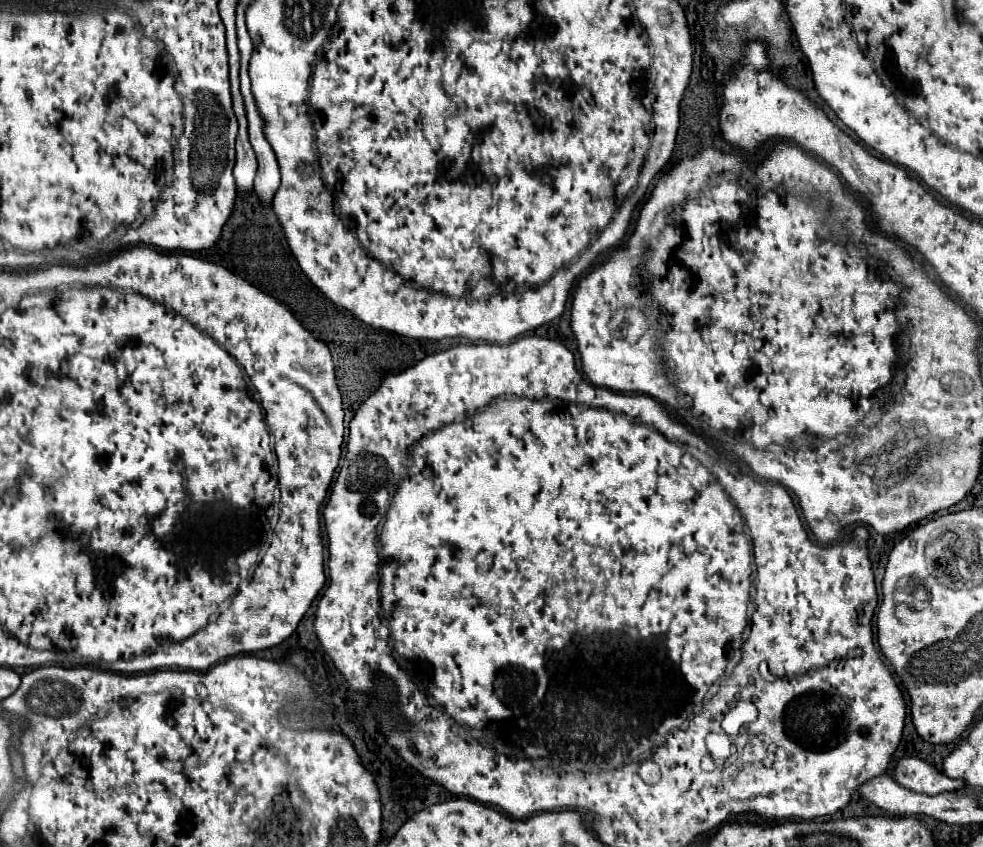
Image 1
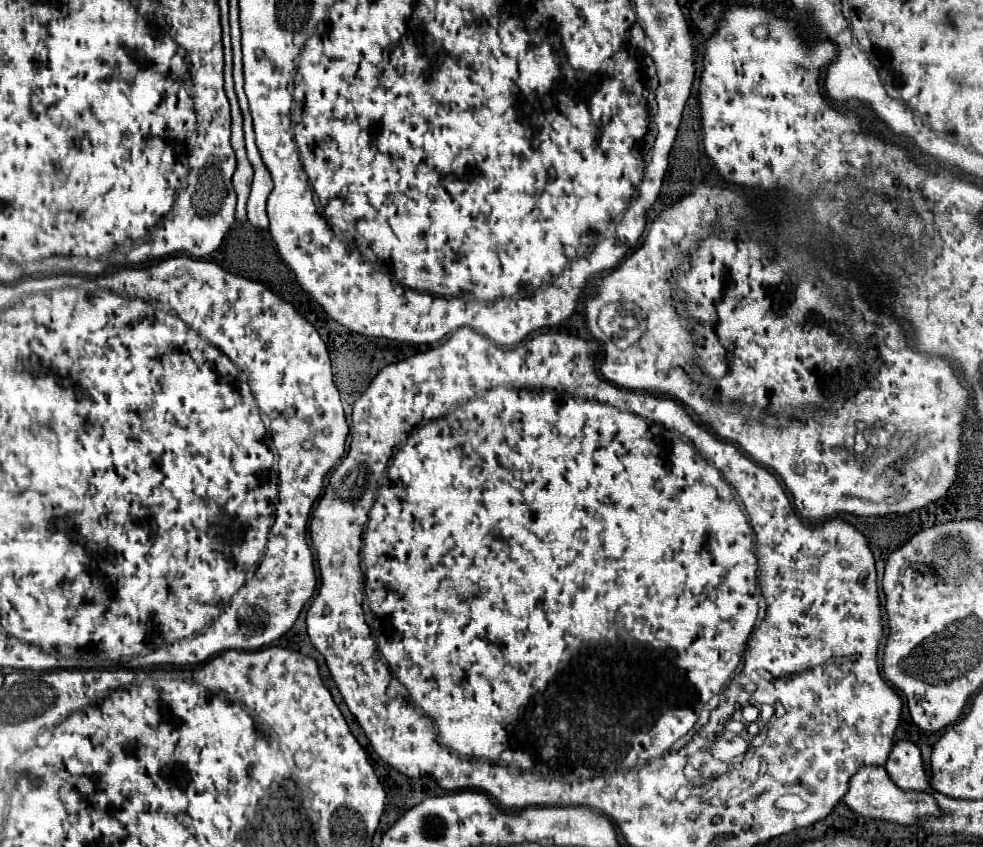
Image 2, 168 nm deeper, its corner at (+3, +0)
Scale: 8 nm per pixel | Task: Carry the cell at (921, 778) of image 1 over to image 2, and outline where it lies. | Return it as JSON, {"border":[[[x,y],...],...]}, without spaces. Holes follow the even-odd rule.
{"border":[[[908,739],[894,743],[884,767],[890,779],[902,789],[926,791],[930,787],[930,779],[922,765],[921,751],[916,743]]]}

